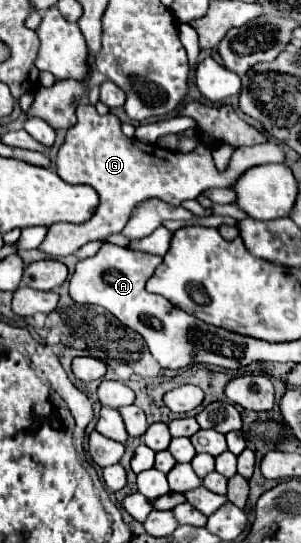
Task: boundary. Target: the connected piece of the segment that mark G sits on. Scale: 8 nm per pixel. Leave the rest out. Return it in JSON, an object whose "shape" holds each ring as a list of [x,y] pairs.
{"shape":[[[81,103],[77,107],[77,123],[67,129],[65,141],[57,153],[57,175],[67,183],[87,183],[93,185],[99,193],[99,207],[95,215],[83,225],[71,223],[57,223],[47,229],[39,251],[47,253],[49,257],[67,257],[77,253],[85,243],[95,239],[107,239],[113,233],[119,233],[131,209],[151,197],[159,197],[171,205],[179,205],[185,199],[197,199],[199,193],[211,187],[229,187],[243,171],[263,163],[283,163],[283,151],[275,143],[263,143],[255,147],[239,147],[227,169],[219,171],[215,167],[211,149],[199,143],[193,151],[169,151],[161,149],[159,145],[145,145],[137,139],[129,139],[121,131],[121,121],[113,113],[99,115],[93,105]]]}

